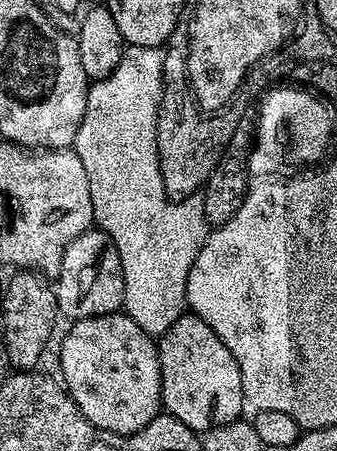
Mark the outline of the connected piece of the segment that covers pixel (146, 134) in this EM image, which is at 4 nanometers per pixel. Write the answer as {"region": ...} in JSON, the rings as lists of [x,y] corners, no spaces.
{"region":[[[129,46],[122,52],[120,63],[116,71],[107,77],[99,77],[91,84],[88,91],[88,103],[84,111],[84,119],[80,123],[80,131],[76,131],[76,139],[72,146],[78,154],[80,163],[84,163],[84,171],[88,171],[88,191],[92,191],[92,211],[94,212],[94,225],[103,229],[110,236],[112,243],[116,243],[116,251],[120,255],[120,267],[124,275],[124,312],[127,317],[134,320],[145,333],[161,335],[176,323],[187,312],[186,284],[188,271],[192,271],[192,263],[196,263],[196,255],[200,255],[200,247],[204,247],[208,236],[208,226],[204,215],[204,196],[201,192],[185,197],[183,201],[171,201],[164,191],[164,179],[158,162],[158,108],[162,102],[162,68],[164,67],[165,52],[159,47]]]}

